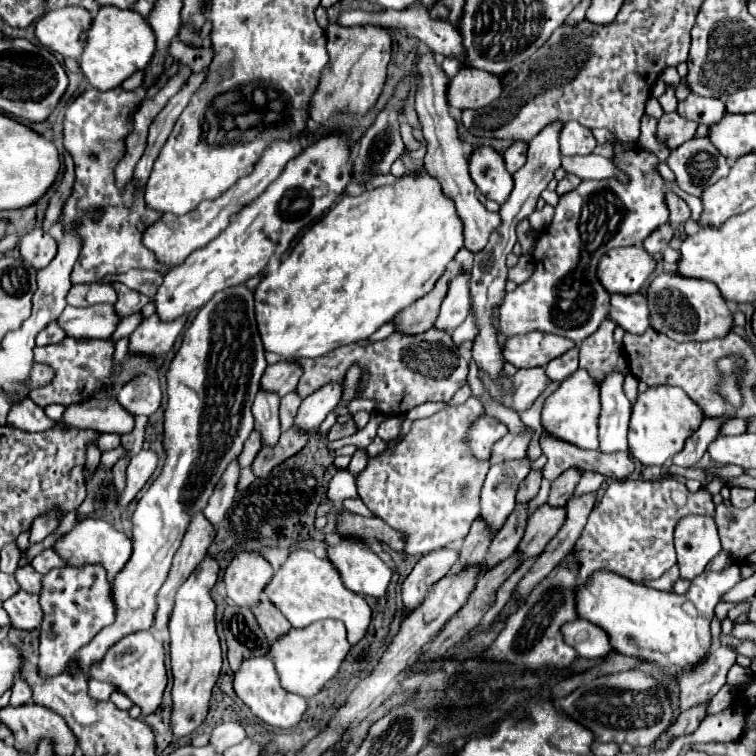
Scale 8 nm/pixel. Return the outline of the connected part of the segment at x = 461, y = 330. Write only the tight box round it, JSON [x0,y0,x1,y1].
[452,314,478,344]

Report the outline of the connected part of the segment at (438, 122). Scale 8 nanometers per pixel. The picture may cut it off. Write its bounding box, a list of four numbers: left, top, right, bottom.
[416,50,502,252]

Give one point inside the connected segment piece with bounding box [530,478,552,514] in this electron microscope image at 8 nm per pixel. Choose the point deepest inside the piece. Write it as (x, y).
(541, 498)

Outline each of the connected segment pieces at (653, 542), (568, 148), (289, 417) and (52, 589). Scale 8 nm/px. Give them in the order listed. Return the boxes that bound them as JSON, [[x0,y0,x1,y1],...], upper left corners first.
[[576,480,714,582],[560,122,596,156],[280,392,302,430],[38,564,116,676]]

